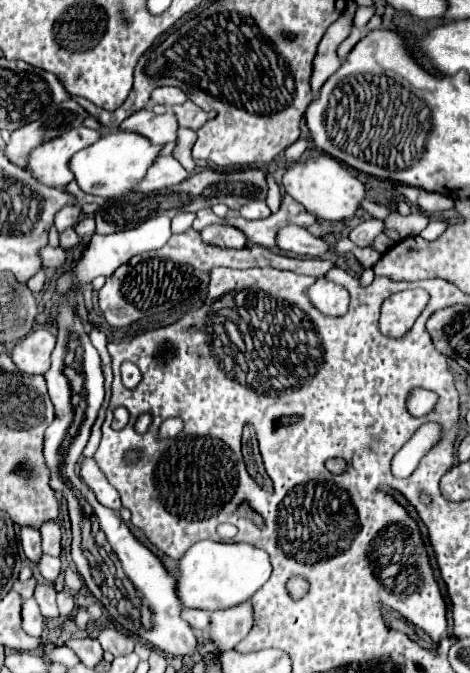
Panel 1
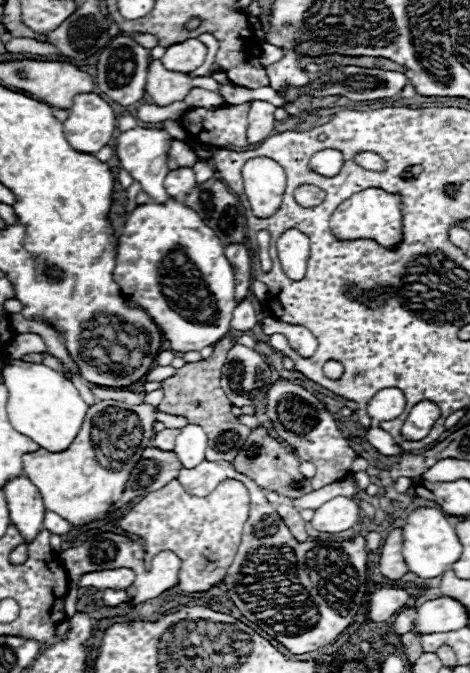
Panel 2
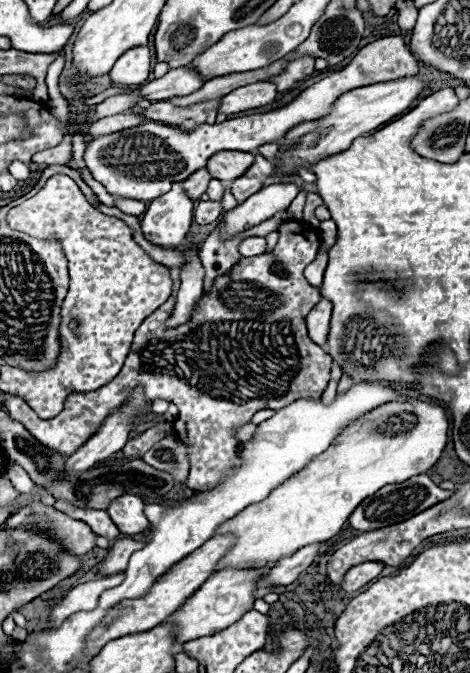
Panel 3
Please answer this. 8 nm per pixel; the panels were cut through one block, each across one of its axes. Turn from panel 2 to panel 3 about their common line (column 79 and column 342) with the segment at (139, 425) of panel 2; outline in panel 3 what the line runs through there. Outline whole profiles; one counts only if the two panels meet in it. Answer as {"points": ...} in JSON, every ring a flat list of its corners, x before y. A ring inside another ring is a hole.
{"points":[[410,398,406,402,384,404,384,408,376,408,376,412,368,412,368,416,362,416,362,420,352,424,352,428,344,430,336,438,336,444,332,444,332,448,328,448,324,456,312,460,312,464,308,464,304,472,292,476,292,480,280,484,280,488,276,488,266,500,250,504,232,520,224,522,222,528,218,528,218,534,232,532,236,536,236,544,230,548,228,556,220,560,220,568,226,566,244,568,244,566,260,566,260,564,276,562,308,544,330,540,342,530,348,516,364,498,376,494,386,484,400,484,412,476,428,472,438,462,446,446,446,440,448,440,448,416,440,404,430,404,418,398]]}

